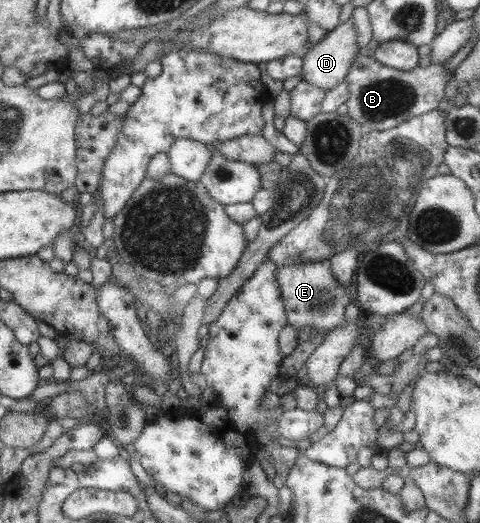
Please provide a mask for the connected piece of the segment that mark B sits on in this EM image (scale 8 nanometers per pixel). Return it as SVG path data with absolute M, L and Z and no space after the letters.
M365 50L360 52L352 59L344 78L349 90L349 97L345 101L346 114L364 132L369 132L391 129L412 117L430 113L444 100L445 84L452 74L446 72L442 65L431 63L425 68L417 66L403 72L382 66Z

